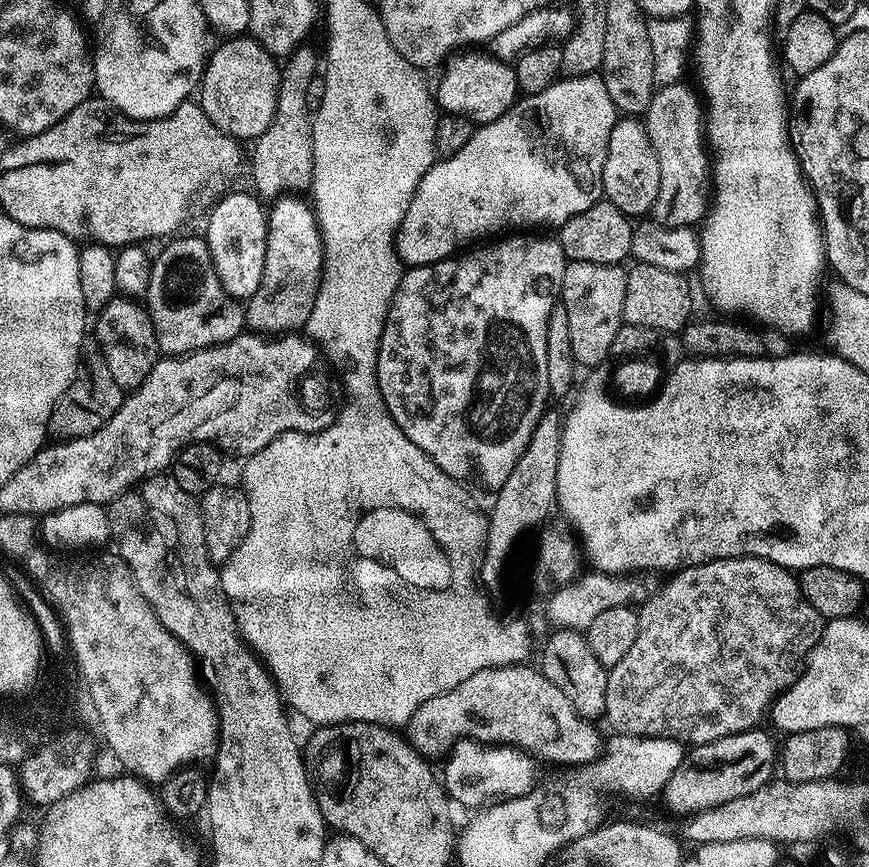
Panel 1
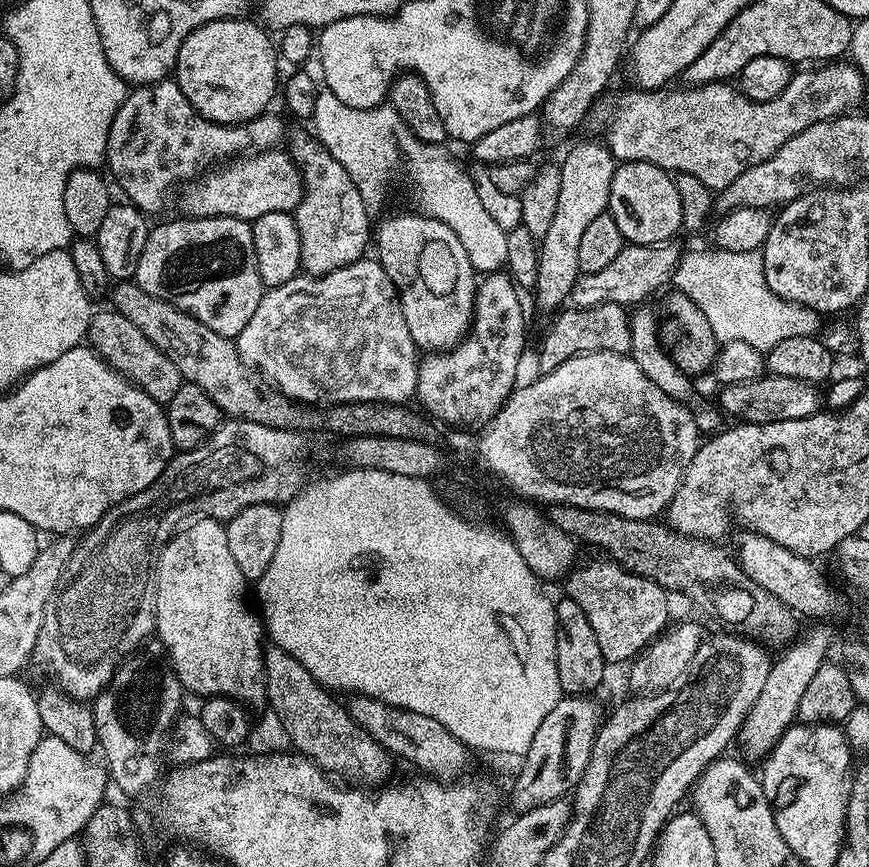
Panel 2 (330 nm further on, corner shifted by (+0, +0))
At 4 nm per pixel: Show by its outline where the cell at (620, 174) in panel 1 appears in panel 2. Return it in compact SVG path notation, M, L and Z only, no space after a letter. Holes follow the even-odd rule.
M620 162L614 170L614 178L610 178L610 198L608 211L614 222L618 222L618 230L622 230L625 241L629 244L667 244L673 239L676 231L684 228L682 222L682 201L678 199L676 181L664 169L650 162Z

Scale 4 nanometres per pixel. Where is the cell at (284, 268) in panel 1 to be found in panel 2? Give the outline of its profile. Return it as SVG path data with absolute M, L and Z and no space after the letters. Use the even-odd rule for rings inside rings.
M311 131L296 132L292 136L292 148L290 147L292 161L300 168L304 179L304 196L296 207L295 217L298 226L298 238L302 242L302 254L300 255L301 269L310 276L325 276L334 270L342 270L354 262L365 259L367 250L370 248L370 237L373 235L373 225L368 225L369 205L365 204L362 194L358 194L358 186L346 174L342 162L330 154L320 145L319 140Z

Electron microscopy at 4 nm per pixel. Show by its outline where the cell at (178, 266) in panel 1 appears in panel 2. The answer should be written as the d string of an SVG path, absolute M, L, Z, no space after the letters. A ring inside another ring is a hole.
M194 216L183 219L168 220L165 224L158 225L157 228L155 225L149 231L148 237L146 238L146 246L142 246L142 258L138 258L138 270L134 277L135 282L138 286L142 286L142 290L146 290L146 294L170 302L178 310L182 310L186 314L198 318L198 322L210 326L210 330L214 330L218 334L229 338L235 338L240 335L240 331L244 329L246 322L250 322L250 318L254 315L254 310L258 310L258 302L263 298L266 291L258 274L258 258L254 258L252 225L247 220L239 220L238 218L230 218L229 216Z

